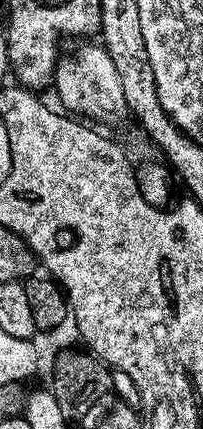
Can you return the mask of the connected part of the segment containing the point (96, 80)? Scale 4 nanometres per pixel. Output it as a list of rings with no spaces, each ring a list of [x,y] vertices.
[[[101,44],[82,46],[71,54],[63,53],[54,68],[52,86],[53,89],[58,89],[58,98],[62,101],[63,111],[81,116],[91,123],[114,122],[121,114],[127,113],[124,91],[120,88],[116,67],[112,65],[112,56],[108,56],[108,52]]]

